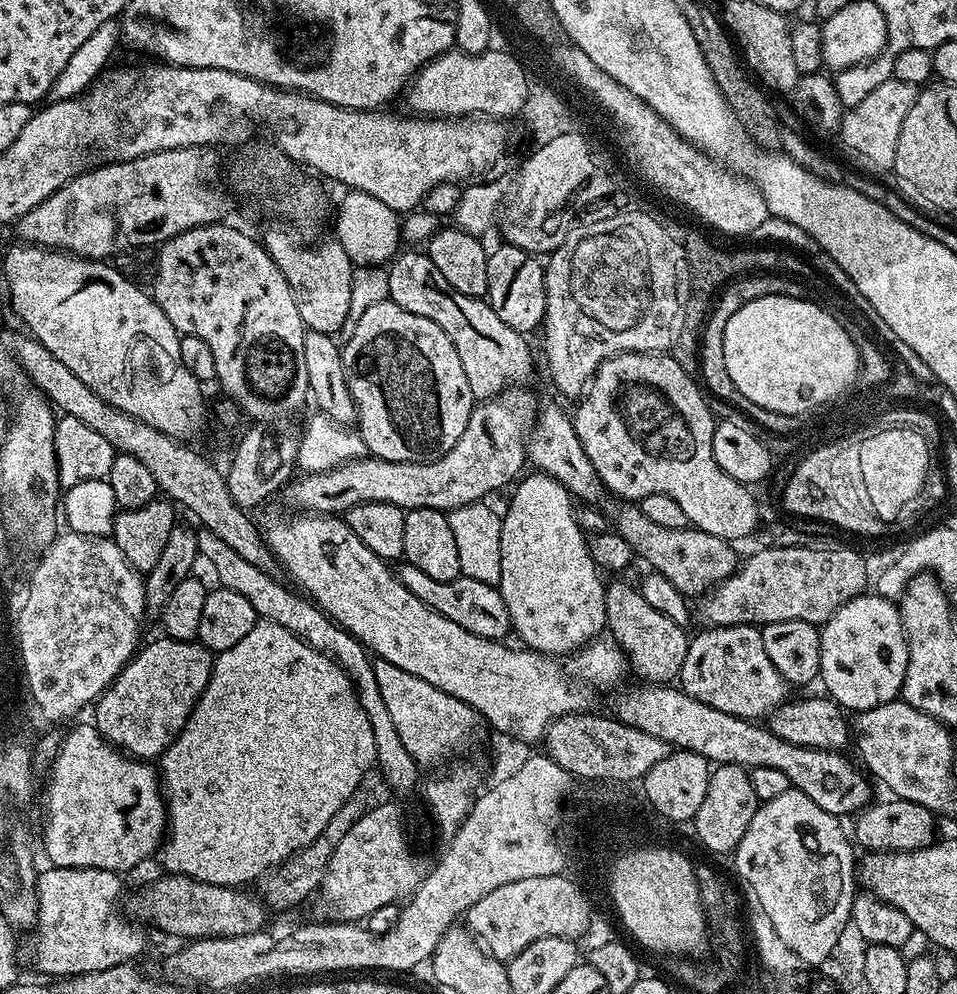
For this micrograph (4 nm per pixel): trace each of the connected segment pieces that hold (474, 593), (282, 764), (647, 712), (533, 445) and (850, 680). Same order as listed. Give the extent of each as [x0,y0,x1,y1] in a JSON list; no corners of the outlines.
[[398,562,512,641],[158,619,375,888],[611,683,873,818],[526,404,738,597],[820,594,908,714]]

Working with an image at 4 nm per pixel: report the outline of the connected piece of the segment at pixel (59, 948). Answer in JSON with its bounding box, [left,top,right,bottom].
[32,867,145,978]

